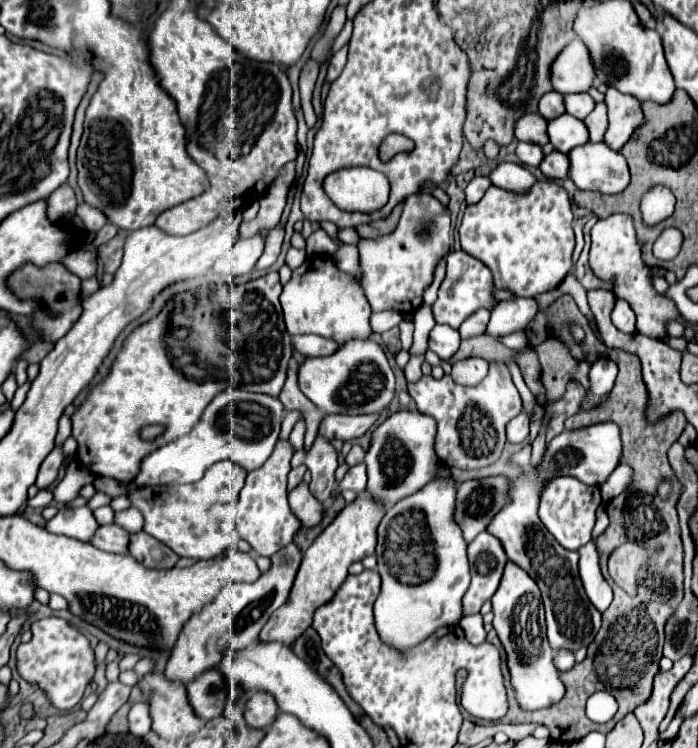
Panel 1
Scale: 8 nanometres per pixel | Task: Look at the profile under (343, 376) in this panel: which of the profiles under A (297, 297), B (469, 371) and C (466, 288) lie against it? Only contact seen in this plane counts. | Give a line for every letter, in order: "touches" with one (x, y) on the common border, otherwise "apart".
A: touches (355, 338)
B: apart
C: apart

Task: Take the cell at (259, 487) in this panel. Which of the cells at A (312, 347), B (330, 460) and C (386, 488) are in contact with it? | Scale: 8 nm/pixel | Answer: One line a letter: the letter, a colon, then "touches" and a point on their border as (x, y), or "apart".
A: apart
B: touches (290, 460)
C: apart

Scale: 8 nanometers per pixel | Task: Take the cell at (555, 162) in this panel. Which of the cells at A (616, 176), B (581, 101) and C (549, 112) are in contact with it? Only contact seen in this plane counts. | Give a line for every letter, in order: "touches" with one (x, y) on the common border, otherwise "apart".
A: touches (570, 165)
B: apart
C: apart

